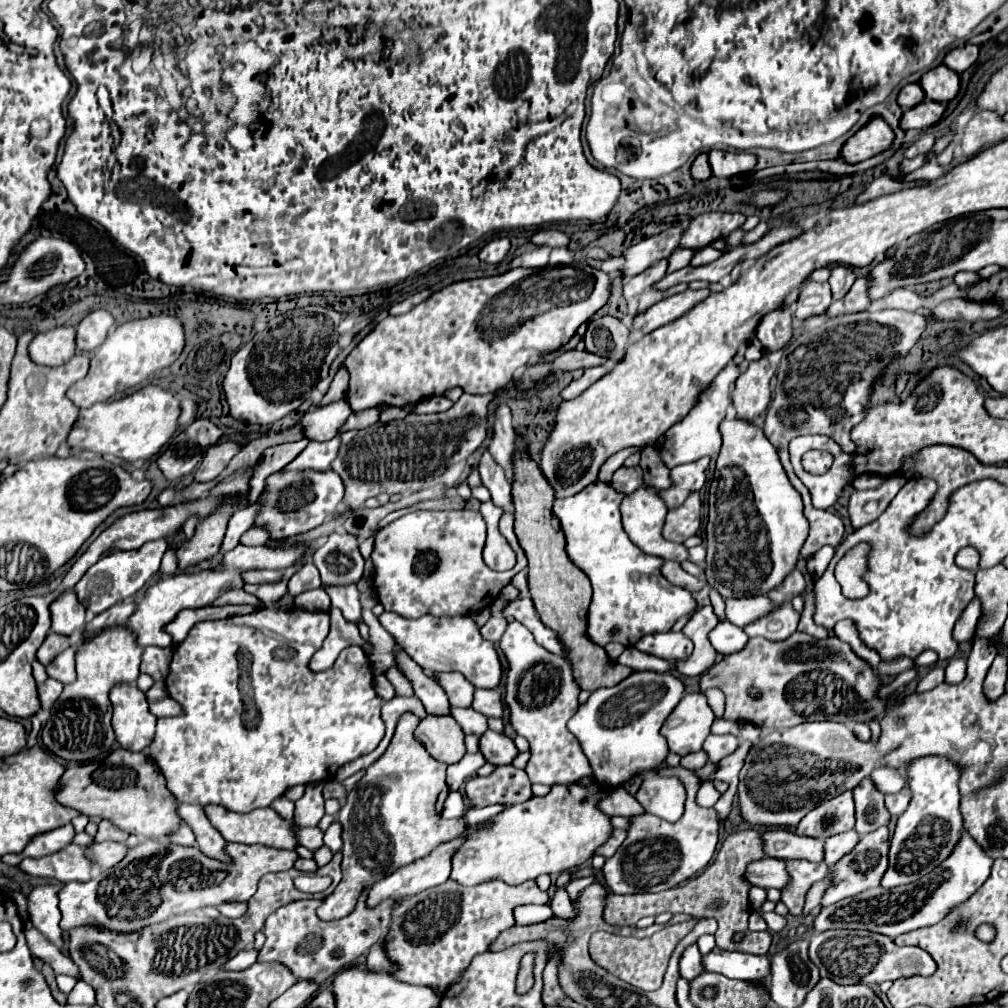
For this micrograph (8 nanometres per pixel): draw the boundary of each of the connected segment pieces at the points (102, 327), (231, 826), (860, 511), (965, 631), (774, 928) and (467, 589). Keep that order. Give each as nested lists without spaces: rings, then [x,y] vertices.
[[[95,310],[77,326],[77,350],[93,352],[107,338],[109,328],[115,326],[115,318],[107,310]]]
[[[207,806],[205,810],[209,812],[209,820],[227,838],[227,842],[265,844],[265,846],[285,848],[285,850],[295,850],[299,846],[297,836],[295,836],[297,824],[293,820],[283,820],[273,808],[259,808],[257,812],[249,812],[249,814],[237,814],[237,812],[229,812],[225,808],[217,808],[217,806]]]
[[[891,476],[875,490],[855,490],[849,500],[849,518],[853,528],[873,522],[889,506],[903,484],[905,476]]]
[[[974,597],[955,623],[953,638],[956,642],[970,641],[973,639],[977,620],[981,615],[981,603]]]
[[[753,910],[754,912],[759,912],[762,918],[765,920],[767,927],[769,928],[768,931],[770,932],[779,932],[786,926],[786,918],[784,916],[780,916],[773,912],[762,912],[760,910]]]
[[[415,510],[405,514],[375,534],[371,560],[375,564],[373,586],[385,610],[403,618],[433,616],[463,616],[473,614],[491,604],[511,578],[527,566],[523,548],[513,532],[513,512],[503,512],[499,522],[501,534],[517,554],[517,564],[511,570],[497,572],[483,562],[485,520],[471,510]]]

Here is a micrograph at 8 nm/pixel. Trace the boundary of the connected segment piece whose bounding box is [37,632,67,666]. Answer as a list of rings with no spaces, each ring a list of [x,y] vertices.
[[[49,632],[47,638],[45,638],[45,642],[41,644],[41,648],[39,648],[39,652],[37,652],[37,660],[39,660],[43,666],[47,666],[49,662],[53,662],[53,658],[55,658],[57,654],[63,652],[61,648],[67,648],[67,646],[65,646],[65,636],[59,636],[59,634],[55,634],[55,632]]]

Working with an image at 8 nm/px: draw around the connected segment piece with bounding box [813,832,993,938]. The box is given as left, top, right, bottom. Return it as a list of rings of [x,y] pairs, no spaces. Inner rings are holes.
[[[965,832],[965,836],[961,836],[953,854],[939,868],[923,876],[919,884],[905,884],[891,890],[877,886],[853,898],[845,898],[829,908],[823,908],[813,922],[815,932],[823,932],[831,928],[849,928],[849,930],[871,930],[871,932],[897,938],[899,934],[905,934],[923,926],[933,926],[941,922],[955,906],[969,900],[983,886],[983,882],[989,878],[991,864],[993,860],[987,858],[977,848],[977,844],[973,844],[973,838]]]

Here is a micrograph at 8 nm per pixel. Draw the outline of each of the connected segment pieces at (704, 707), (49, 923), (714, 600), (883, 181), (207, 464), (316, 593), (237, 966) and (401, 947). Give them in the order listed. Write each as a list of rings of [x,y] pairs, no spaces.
[[[685,694],[679,706],[665,720],[661,736],[665,736],[669,752],[685,756],[701,750],[711,732],[713,720],[715,714],[707,704],[705,694]]]
[[[63,884],[57,886],[37,886],[29,894],[29,916],[33,926],[59,950],[63,950],[63,932],[59,928],[61,912],[57,908],[57,892]]]
[[[712,588],[709,594],[709,599],[713,606],[713,611],[717,616],[718,620],[725,620],[725,602],[723,601],[721,595],[715,588]]]
[[[881,176],[881,178],[873,180],[863,194],[859,194],[857,202],[867,202],[871,198],[879,198],[879,196],[885,196],[885,194],[893,194],[893,192],[905,188],[905,186],[909,186],[909,184],[899,184],[899,180],[895,180],[893,176]]]
[[[221,442],[221,444],[215,444],[213,448],[207,450],[203,462],[199,464],[199,468],[195,470],[195,482],[211,482],[215,480],[225,464],[241,450],[241,446],[237,442]]]
[[[317,588],[317,590],[307,590],[303,594],[299,594],[295,598],[295,606],[299,608],[309,608],[311,612],[313,610],[321,610],[321,612],[327,612],[331,608],[331,600],[329,600],[329,594],[325,592],[325,588]]]
[[[249,948],[249,950],[243,950],[243,952],[239,952],[235,958],[231,958],[227,964],[225,964],[225,968],[227,970],[243,970],[243,968],[247,968],[247,966],[251,966],[251,964],[255,964],[257,962],[257,950],[255,948]]]
[[[447,880],[445,884],[435,886],[435,888],[427,888],[425,892],[419,892],[417,896],[403,898],[393,908],[391,928],[387,932],[389,956],[393,956],[393,960],[397,960],[397,964],[401,964],[399,974],[395,972],[393,976],[397,980],[403,980],[409,984],[439,986],[441,990],[447,990],[449,984],[457,982],[457,976],[461,974],[461,970],[465,970],[471,964],[475,954],[489,950],[489,946],[497,940],[497,936],[515,924],[513,910],[517,906],[521,906],[521,904],[549,904],[549,900],[551,900],[549,892],[541,892],[533,880],[519,884],[519,886],[489,882],[489,884],[479,884],[473,888],[455,884],[453,880]]]

